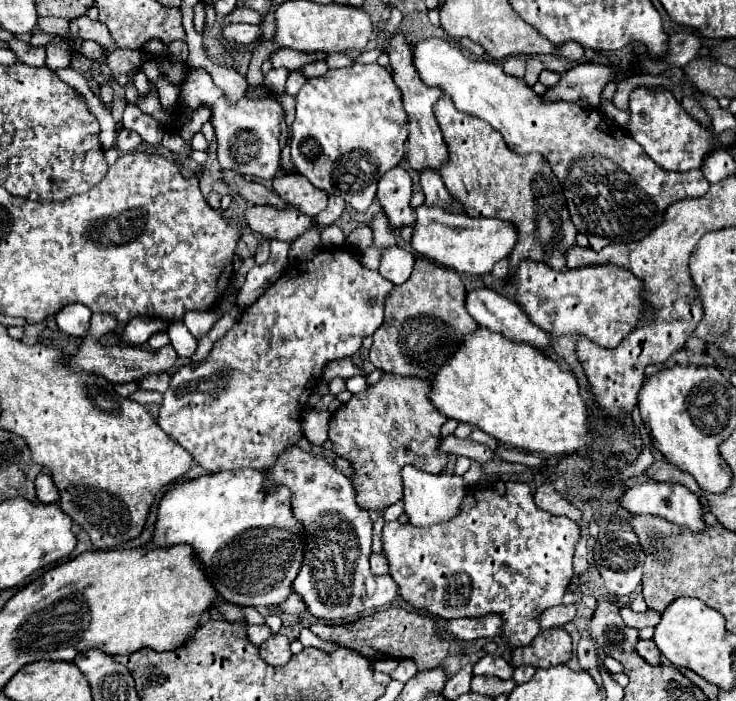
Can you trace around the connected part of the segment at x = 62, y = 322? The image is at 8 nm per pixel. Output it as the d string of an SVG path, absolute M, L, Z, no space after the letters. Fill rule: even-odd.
M71 304L71 306L65 306L55 316L55 322L63 334L69 334L75 338L85 338L90 327L91 316L92 312L89 308L81 306L81 304Z

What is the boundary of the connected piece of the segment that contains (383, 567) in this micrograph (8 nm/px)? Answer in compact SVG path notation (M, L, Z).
M371 554L371 570L373 574L389 574L389 562L383 554Z

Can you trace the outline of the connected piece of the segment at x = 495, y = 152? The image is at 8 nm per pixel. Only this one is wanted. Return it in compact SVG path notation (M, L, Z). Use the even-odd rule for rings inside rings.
M447 94L439 98L433 112L449 150L447 162L439 168L449 194L463 202L469 216L501 218L517 226L519 240L509 256L509 272L513 272L521 260L547 262L551 268L563 270L565 250L575 244L577 230L569 220L561 184L551 172L549 162L541 154L521 156L511 152L499 132L483 120L457 112Z

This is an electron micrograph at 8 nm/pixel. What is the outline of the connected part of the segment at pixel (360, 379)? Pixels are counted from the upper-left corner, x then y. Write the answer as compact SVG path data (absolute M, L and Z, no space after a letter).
M355 376L355 378L349 378L345 380L347 384L347 390L351 394L357 394L357 392L365 392L367 390L367 378L365 376Z

